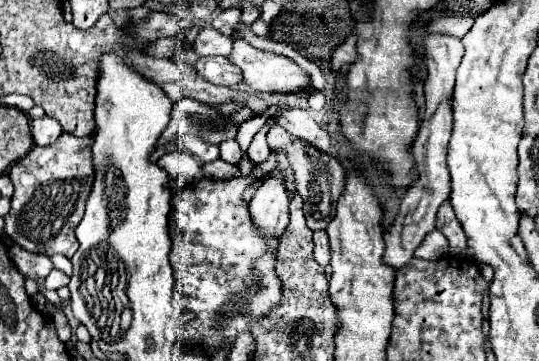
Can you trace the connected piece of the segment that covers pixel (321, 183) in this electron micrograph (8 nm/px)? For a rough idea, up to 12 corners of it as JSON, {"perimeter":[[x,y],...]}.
{"perimeter":[[268,130],[268,146],[294,166],[306,224],[326,230],[346,172],[338,158]]}

